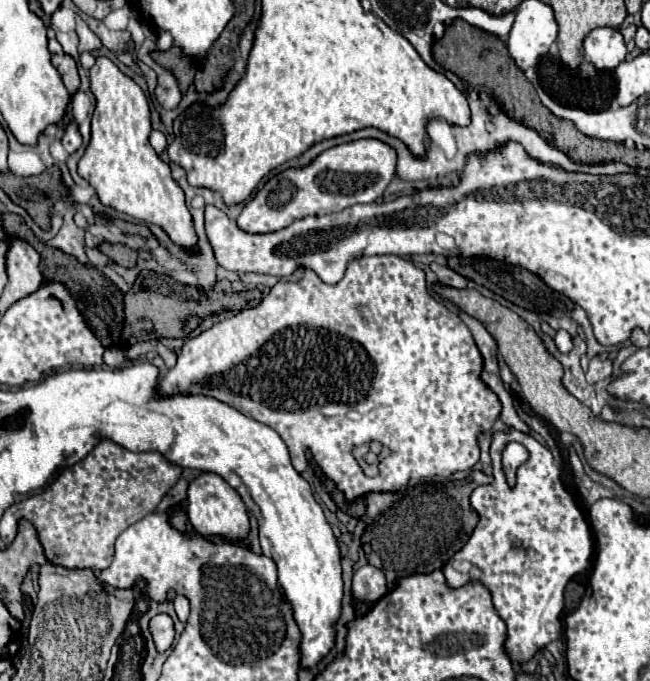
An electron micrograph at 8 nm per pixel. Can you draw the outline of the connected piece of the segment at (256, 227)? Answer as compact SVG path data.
M361 139L323 151L305 169L287 169L271 177L265 187L245 203L237 225L247 233L273 233L289 227L289 221L307 215L329 215L343 211L355 203L373 203L385 191L395 175L395 151L377 141Z

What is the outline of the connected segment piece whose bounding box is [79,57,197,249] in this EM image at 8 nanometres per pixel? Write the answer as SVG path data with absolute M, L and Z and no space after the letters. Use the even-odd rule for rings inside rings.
M97 57L89 71L89 79L97 105L91 117L91 141L79 161L79 175L87 177L103 205L139 221L157 223L177 245L193 249L197 235L183 191L173 181L169 165L163 163L149 145L151 121L145 93L107 57Z

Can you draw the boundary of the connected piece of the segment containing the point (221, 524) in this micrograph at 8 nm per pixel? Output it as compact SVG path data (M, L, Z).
M203 473L189 485L187 511L191 525L205 537L223 537L227 543L239 543L249 537L249 517L239 493L215 473Z

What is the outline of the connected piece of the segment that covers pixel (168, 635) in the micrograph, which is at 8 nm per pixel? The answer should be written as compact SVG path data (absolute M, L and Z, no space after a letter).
M157 615L151 619L151 633L153 633L153 641L157 645L159 651L165 651L171 647L175 631L173 631L173 621L169 615Z

